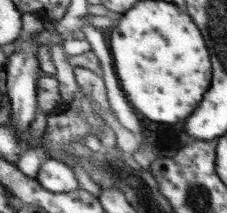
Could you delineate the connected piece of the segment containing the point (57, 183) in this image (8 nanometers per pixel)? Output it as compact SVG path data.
M54 159L43 161L36 179L46 190L70 192L80 188L79 180L74 171L66 163Z

